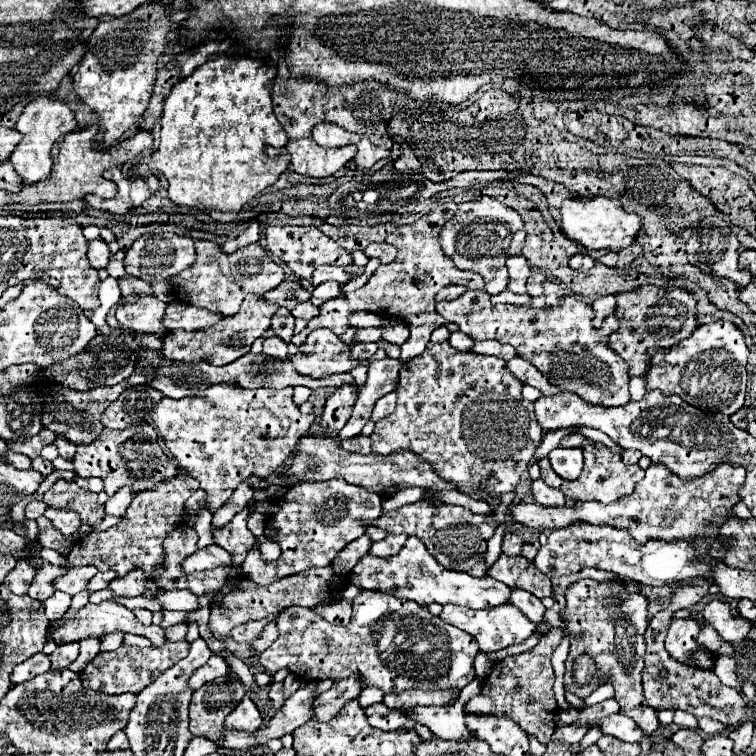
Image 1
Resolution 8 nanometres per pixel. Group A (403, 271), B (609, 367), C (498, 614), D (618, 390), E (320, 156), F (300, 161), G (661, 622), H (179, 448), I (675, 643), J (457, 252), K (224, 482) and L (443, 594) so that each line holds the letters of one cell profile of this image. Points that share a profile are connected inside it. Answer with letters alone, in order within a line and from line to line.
A
B D
C
E F
G
H K
I
J
L

